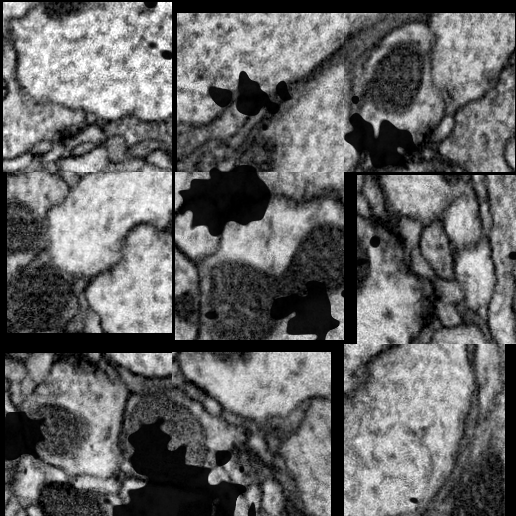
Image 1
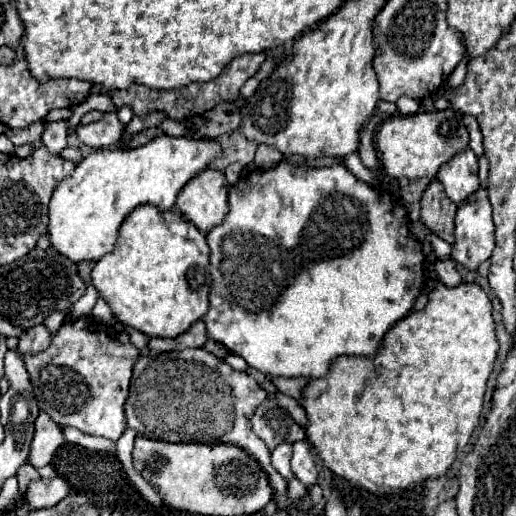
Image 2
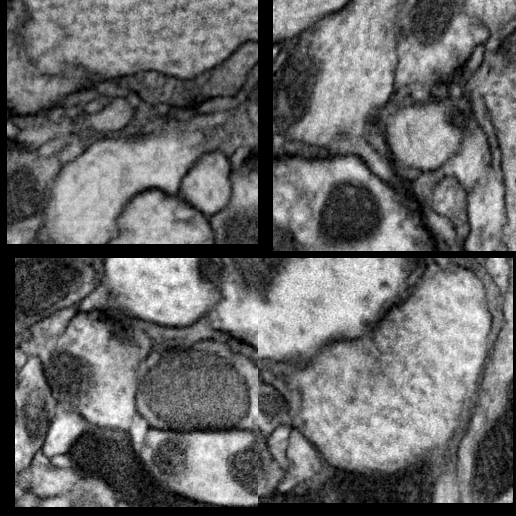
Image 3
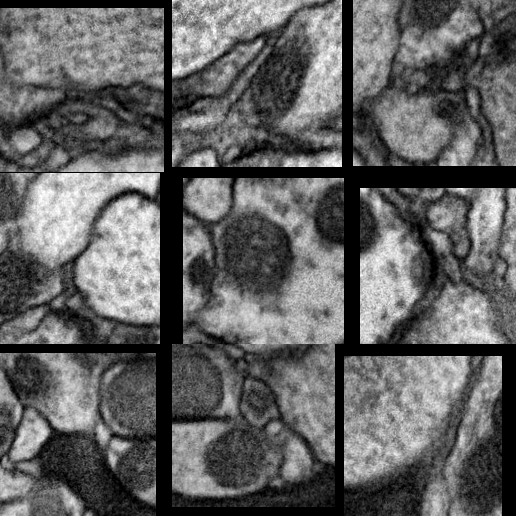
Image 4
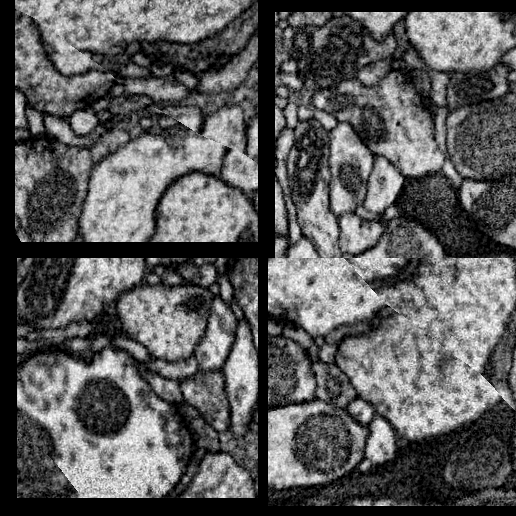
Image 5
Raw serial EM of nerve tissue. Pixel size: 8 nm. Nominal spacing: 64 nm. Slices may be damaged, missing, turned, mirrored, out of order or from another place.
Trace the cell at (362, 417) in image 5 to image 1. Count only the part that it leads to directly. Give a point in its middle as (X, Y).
(253, 495)

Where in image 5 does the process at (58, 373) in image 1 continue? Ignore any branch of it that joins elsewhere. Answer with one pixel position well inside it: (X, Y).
(390, 117)

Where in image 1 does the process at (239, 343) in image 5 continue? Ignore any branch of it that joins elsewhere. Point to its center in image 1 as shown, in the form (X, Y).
(473, 269)

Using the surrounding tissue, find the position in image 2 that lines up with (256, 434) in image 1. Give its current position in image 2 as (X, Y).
(285, 393)

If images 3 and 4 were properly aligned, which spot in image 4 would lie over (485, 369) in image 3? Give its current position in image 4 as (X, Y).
(471, 388)

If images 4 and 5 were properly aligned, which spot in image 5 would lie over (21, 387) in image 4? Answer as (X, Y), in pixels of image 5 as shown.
(369, 138)

